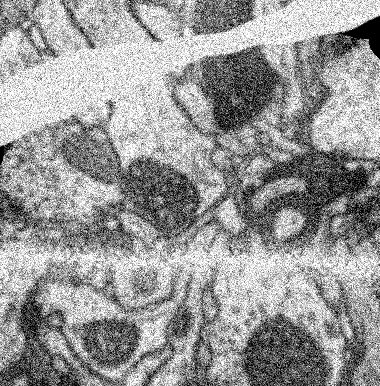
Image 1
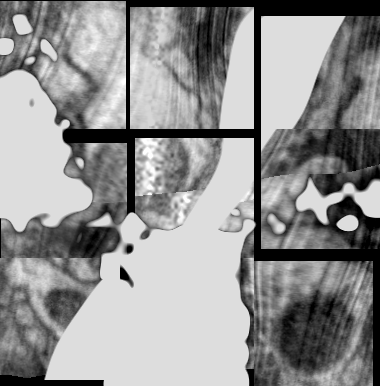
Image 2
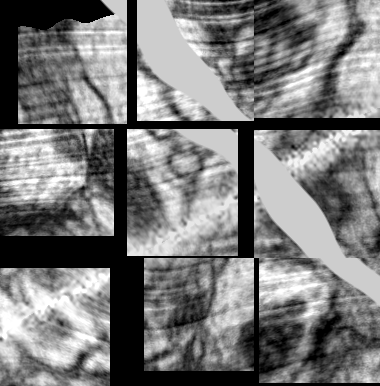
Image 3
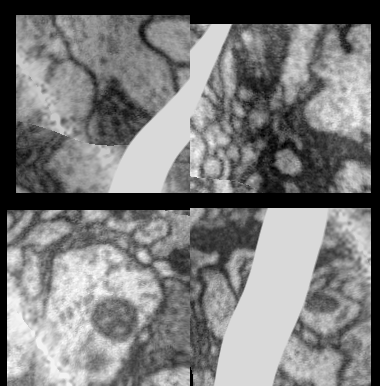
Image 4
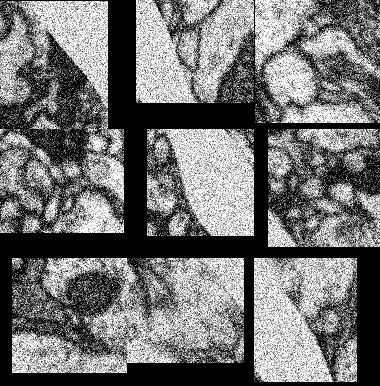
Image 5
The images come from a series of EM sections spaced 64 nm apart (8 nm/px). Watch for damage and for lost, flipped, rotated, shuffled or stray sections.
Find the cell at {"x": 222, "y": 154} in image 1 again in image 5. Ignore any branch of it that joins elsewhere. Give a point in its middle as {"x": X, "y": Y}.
{"x": 161, "y": 150}

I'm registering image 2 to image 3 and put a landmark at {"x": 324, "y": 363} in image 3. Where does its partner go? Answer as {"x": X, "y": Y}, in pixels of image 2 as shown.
{"x": 368, "y": 358}

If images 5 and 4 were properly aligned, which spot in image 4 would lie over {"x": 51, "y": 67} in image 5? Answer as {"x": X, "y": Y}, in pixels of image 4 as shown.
{"x": 284, "y": 79}

